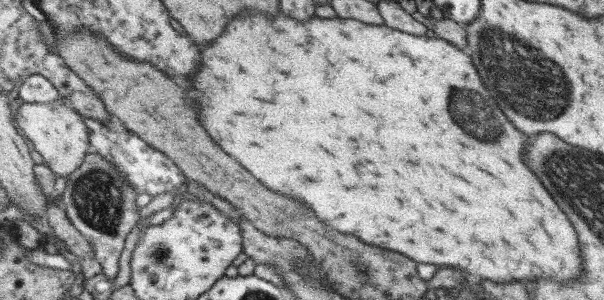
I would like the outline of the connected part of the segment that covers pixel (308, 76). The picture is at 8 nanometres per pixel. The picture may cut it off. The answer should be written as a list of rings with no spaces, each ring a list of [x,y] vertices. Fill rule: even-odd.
[[[241,16],[237,24],[229,24],[225,36],[221,36],[217,44],[205,48],[205,68],[201,68],[201,76],[197,76],[195,90],[201,104],[201,120],[205,120],[209,132],[217,136],[217,144],[221,144],[221,148],[241,160],[241,164],[245,164],[245,168],[249,168],[261,182],[269,184],[269,188],[307,202],[321,220],[333,224],[341,232],[355,234],[367,244],[397,250],[419,264],[451,266],[494,284],[513,280],[533,282],[535,278],[567,284],[583,276],[581,250],[571,222],[521,160],[523,148],[527,148],[527,136],[513,127],[501,110],[497,110],[493,96],[483,87],[467,52],[446,40],[435,36],[413,36],[386,24],[365,24],[339,16],[309,22],[289,20],[289,16],[277,16],[275,20],[267,16]]]

